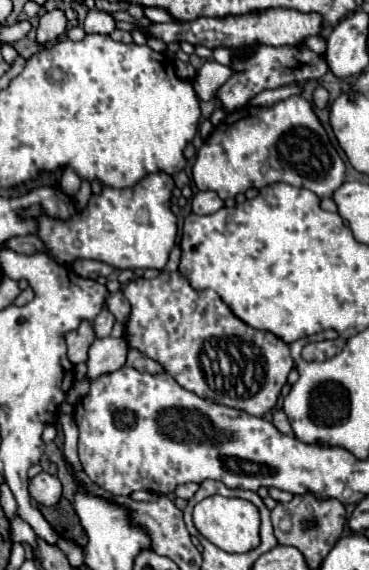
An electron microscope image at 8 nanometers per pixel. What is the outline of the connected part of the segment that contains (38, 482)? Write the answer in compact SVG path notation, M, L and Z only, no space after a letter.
M43 471L29 481L29 495L41 505L57 505L61 499L61 483Z

